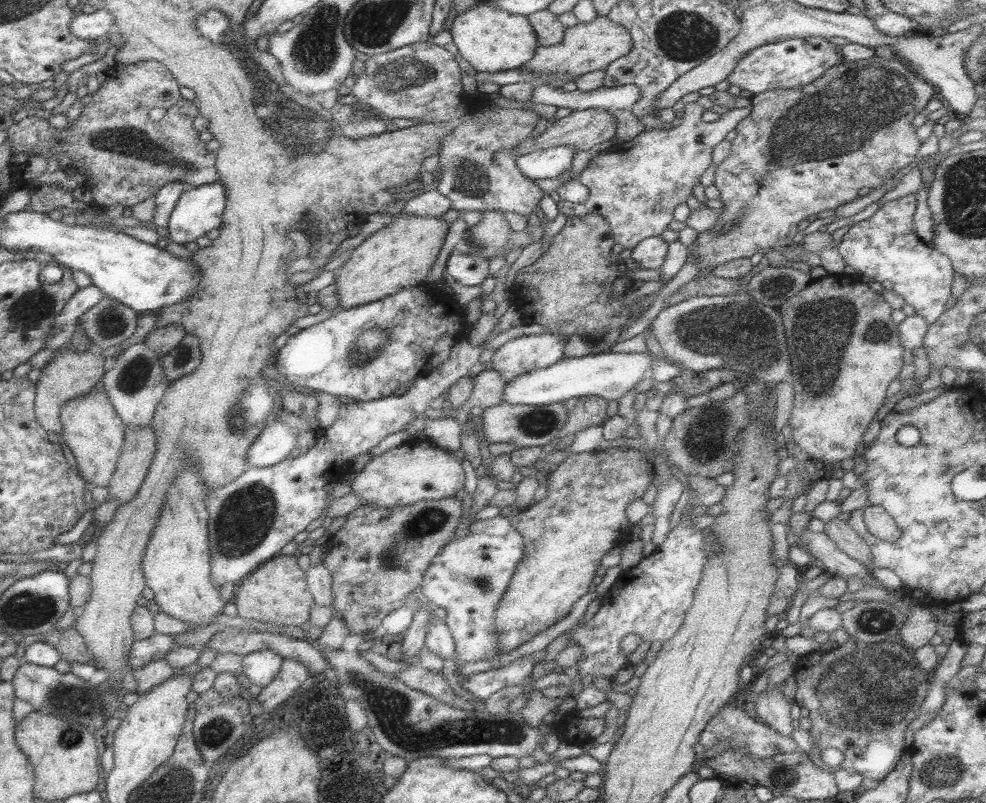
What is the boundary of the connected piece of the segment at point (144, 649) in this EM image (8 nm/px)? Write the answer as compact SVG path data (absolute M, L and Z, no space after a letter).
M154 633L145 639L135 639L129 654L131 670L147 662L164 659L168 652L179 646L173 634Z

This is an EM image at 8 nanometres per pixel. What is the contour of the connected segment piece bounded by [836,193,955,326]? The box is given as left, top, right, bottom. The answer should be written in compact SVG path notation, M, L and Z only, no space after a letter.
M912 193L882 205L868 220L851 224L836 248L846 266L851 266L870 281L881 283L884 289L898 293L914 307L915 314L923 316L930 326L947 309L955 271L949 257L928 248L915 234L917 204L917 193Z

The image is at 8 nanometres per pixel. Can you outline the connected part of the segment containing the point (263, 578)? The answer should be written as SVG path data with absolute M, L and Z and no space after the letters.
M278 554L267 560L236 587L233 601L238 615L257 621L274 624L301 626L311 618L311 608L315 605L309 591L305 571L298 565L294 555Z

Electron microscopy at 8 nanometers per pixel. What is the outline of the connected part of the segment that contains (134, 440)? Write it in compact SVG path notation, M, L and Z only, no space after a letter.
M127 426L125 429L125 444L121 452L116 472L107 486L109 490L108 501L115 499L120 505L130 502L140 490L142 483L150 471L150 465L156 452L156 435L149 426Z

